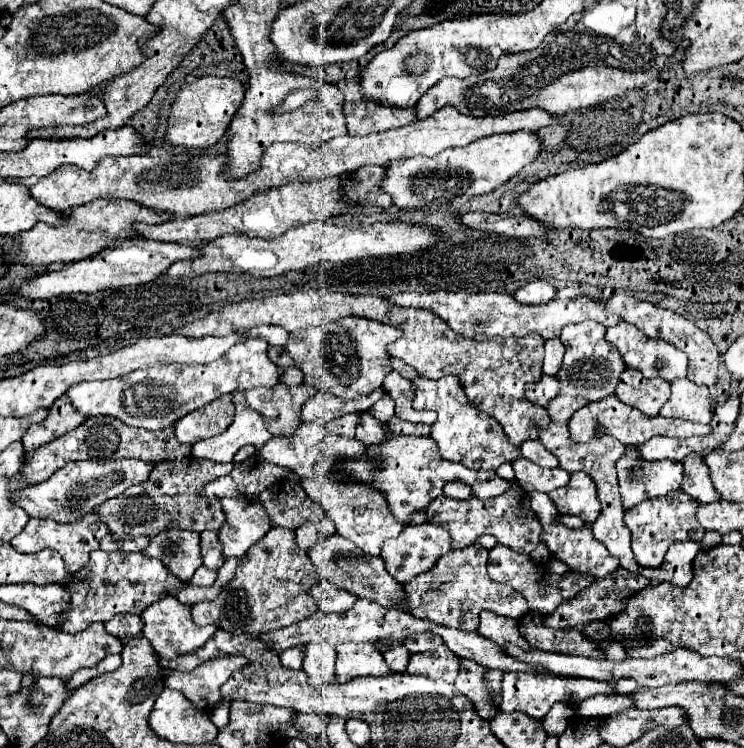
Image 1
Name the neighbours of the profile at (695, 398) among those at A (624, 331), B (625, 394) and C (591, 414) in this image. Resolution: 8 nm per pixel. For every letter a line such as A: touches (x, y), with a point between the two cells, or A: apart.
A: touches (677, 378)
B: touches (668, 397)
C: touches (683, 419)

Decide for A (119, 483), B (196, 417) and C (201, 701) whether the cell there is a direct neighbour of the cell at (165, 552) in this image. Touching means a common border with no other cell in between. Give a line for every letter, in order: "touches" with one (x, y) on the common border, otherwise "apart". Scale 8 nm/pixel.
A: apart
B: apart
C: apart

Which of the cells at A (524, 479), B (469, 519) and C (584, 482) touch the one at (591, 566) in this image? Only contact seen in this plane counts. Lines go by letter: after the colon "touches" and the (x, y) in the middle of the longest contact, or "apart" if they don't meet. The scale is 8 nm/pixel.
A: touches (538, 492)
B: touches (536, 516)
C: touches (550, 499)

